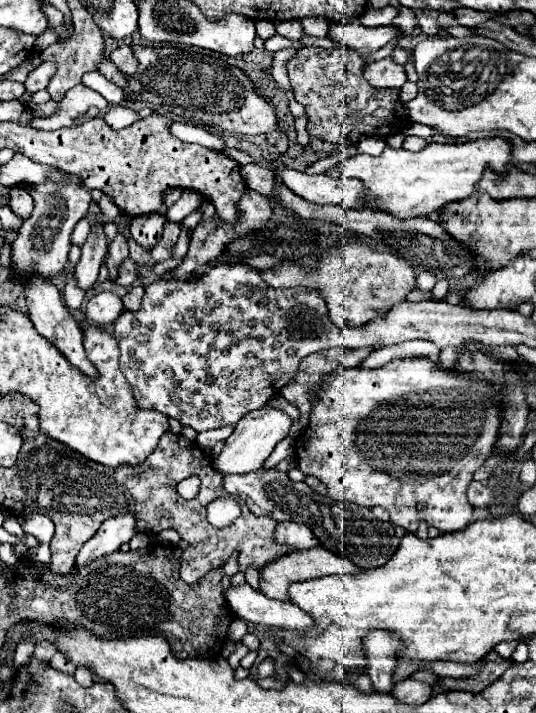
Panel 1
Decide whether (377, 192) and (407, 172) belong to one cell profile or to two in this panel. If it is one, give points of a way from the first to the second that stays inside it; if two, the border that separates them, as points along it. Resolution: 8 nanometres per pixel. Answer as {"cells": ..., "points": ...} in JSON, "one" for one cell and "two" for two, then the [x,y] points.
{"cells":"one","points":[[391,176]]}

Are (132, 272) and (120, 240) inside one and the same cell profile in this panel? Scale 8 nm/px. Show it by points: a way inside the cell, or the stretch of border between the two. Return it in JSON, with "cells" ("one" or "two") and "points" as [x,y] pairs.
{"cells":"two","points":[[112,280],[116,279],[117,273],[119,272],[120,264],[123,264],[124,260],[126,258],[129,258]]}

